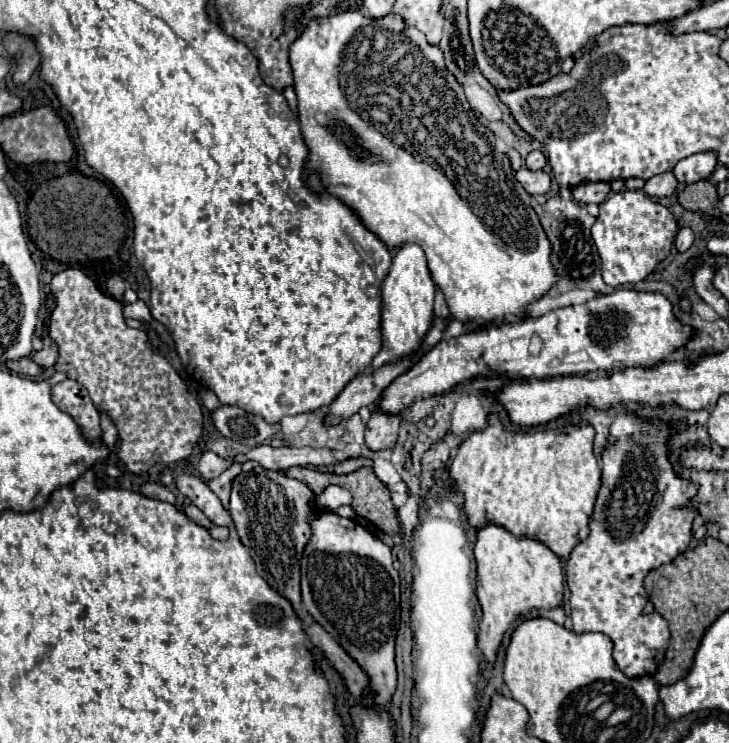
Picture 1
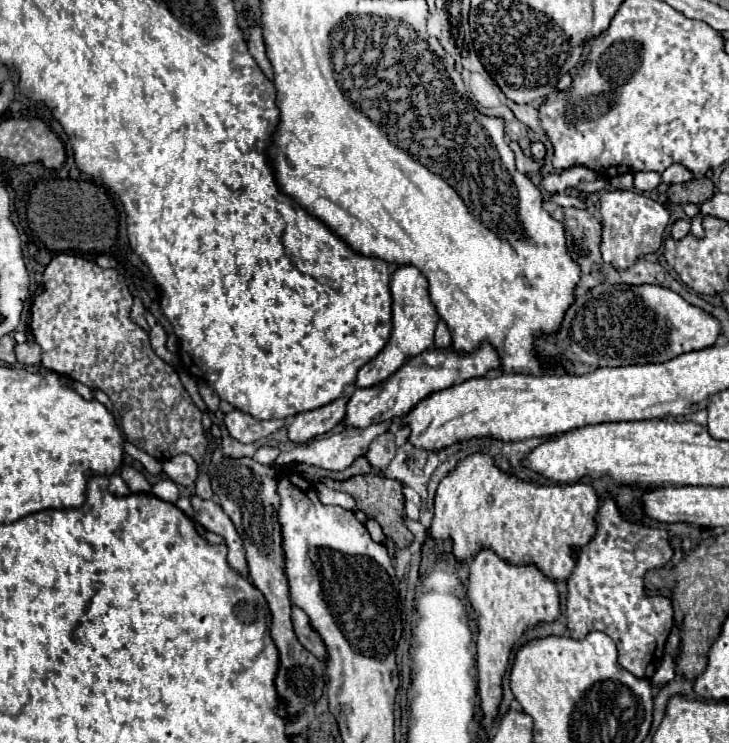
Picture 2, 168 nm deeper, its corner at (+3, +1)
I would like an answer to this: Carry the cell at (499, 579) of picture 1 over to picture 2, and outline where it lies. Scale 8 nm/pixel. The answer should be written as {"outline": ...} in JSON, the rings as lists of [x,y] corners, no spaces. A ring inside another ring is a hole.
{"outline":[[[492,549],[478,551],[470,561],[470,585],[468,599],[478,617],[476,637],[476,665],[478,665],[478,687],[482,697],[484,727],[492,727],[492,719],[498,713],[502,701],[502,675],[508,667],[510,651],[516,639],[540,621],[554,621],[560,613],[560,595],[556,583],[548,579],[536,565],[514,565],[498,557]]]}

